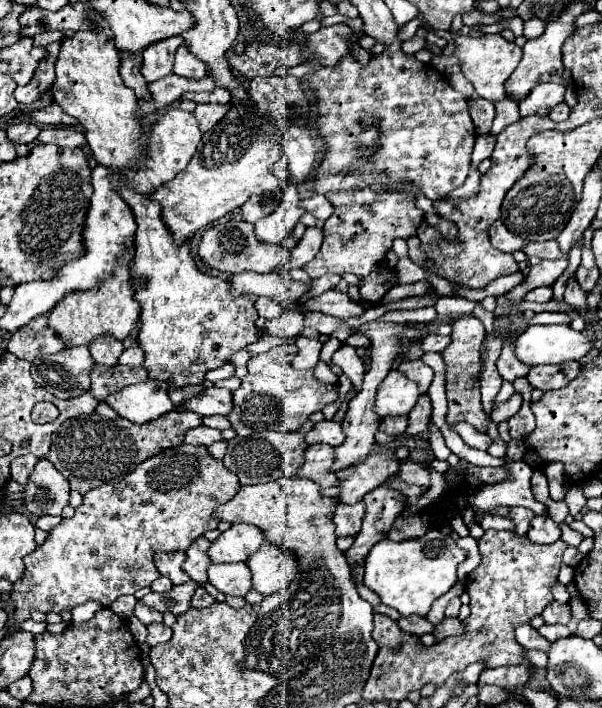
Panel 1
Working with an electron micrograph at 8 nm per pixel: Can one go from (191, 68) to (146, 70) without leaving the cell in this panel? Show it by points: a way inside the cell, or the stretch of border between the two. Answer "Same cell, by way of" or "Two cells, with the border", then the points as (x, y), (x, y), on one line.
Two cells, with the border (172, 73), (176, 51), (179, 49), (179, 46), (182, 45)

